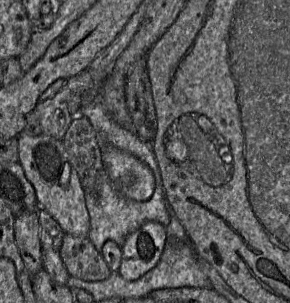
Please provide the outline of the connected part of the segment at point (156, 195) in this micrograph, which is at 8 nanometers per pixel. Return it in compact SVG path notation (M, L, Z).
M105 170L98 179L98 190L86 190L85 201L90 218L88 237L99 252L108 240L113 240L122 247L127 237L145 222L156 221L164 226L169 225L172 216L166 201L161 173L157 173L154 177L155 190L146 201L135 201L121 195L113 186Z

